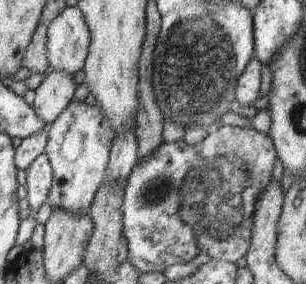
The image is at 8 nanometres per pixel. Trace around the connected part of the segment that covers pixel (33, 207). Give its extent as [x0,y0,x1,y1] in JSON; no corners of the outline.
[25,153,53,217]

